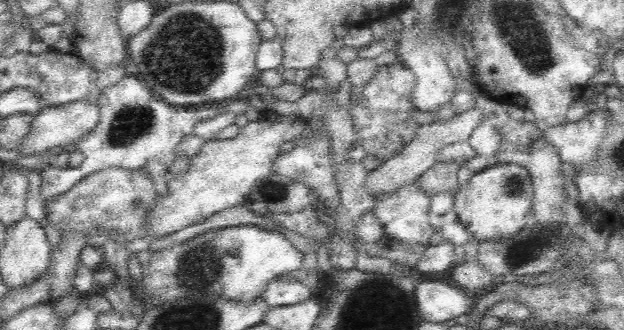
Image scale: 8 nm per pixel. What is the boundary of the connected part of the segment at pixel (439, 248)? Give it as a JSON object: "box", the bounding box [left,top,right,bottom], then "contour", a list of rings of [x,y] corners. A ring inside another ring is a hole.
{"box":[414,240,454,273],"contour":[[[435,240],[423,249],[414,269],[420,273],[442,273],[451,269],[454,257],[454,244],[445,240]]]}

